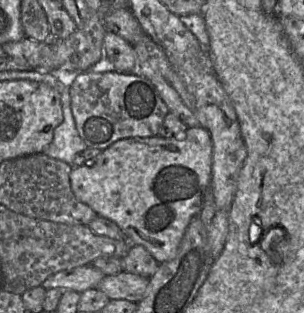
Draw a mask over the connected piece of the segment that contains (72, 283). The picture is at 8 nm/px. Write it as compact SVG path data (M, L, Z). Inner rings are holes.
M84 265L53 274L41 286L46 290L56 288L63 291L73 290L81 294L88 289L97 288L104 277L102 271L92 265Z

